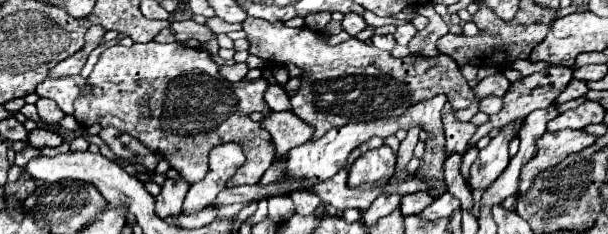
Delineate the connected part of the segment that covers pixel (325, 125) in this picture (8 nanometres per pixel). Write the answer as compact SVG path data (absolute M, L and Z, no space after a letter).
M246 18L244 32L248 34L250 54L268 62L284 64L284 66L294 64L302 70L302 84L296 90L296 94L290 98L290 102L292 102L292 112L316 128L314 138L320 138L334 126L344 126L346 122L368 122L374 118L388 118L394 114L402 114L402 110L406 110L406 106L412 106L414 102L432 98L434 94L440 94L440 92L444 92L448 96L450 104L456 110L470 108L470 104L474 102L474 90L462 76L458 64L452 58L446 58L442 54L434 56L430 60L424 56L394 58L390 52L368 46L356 38L350 38L348 42L342 42L336 46L330 46L326 42L326 36L320 32L314 32L310 28L288 28L284 22L266 22L260 18Z

